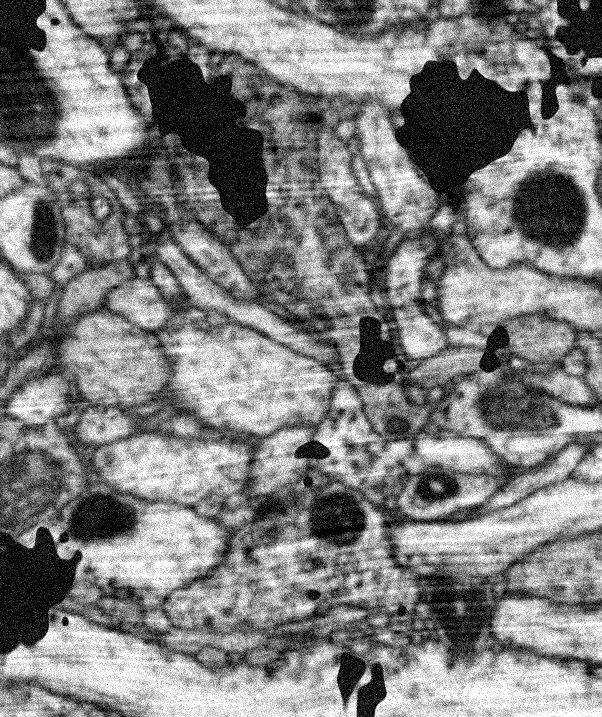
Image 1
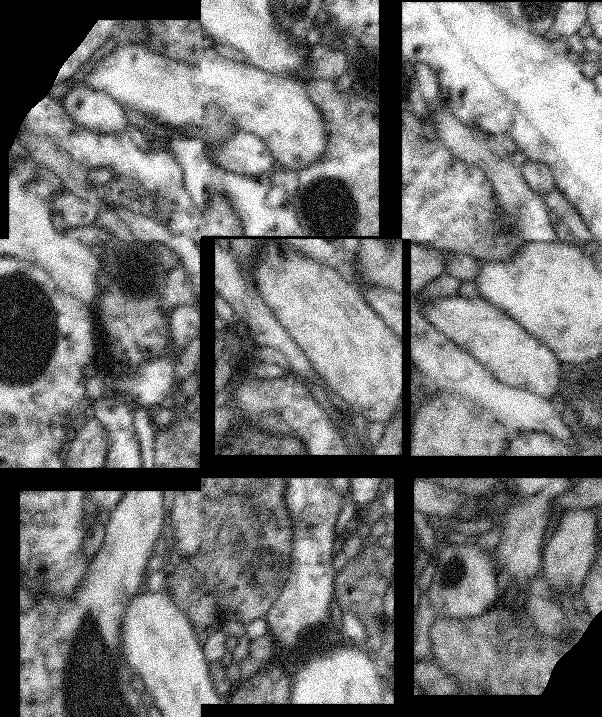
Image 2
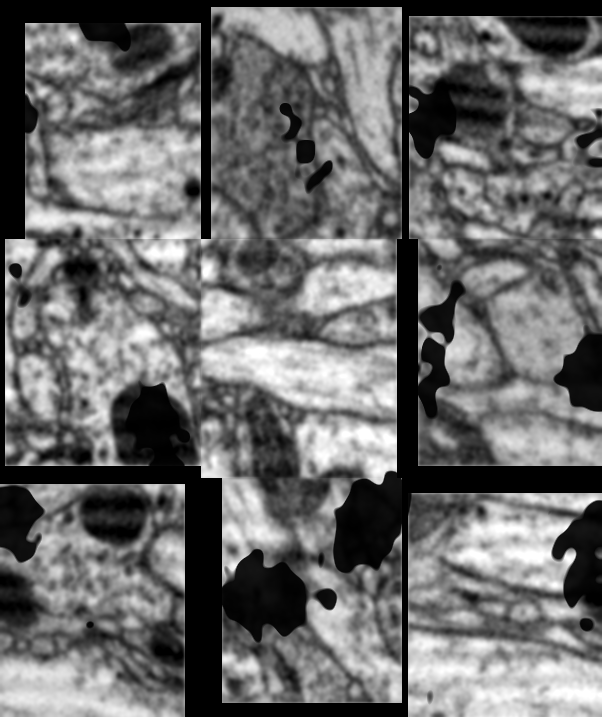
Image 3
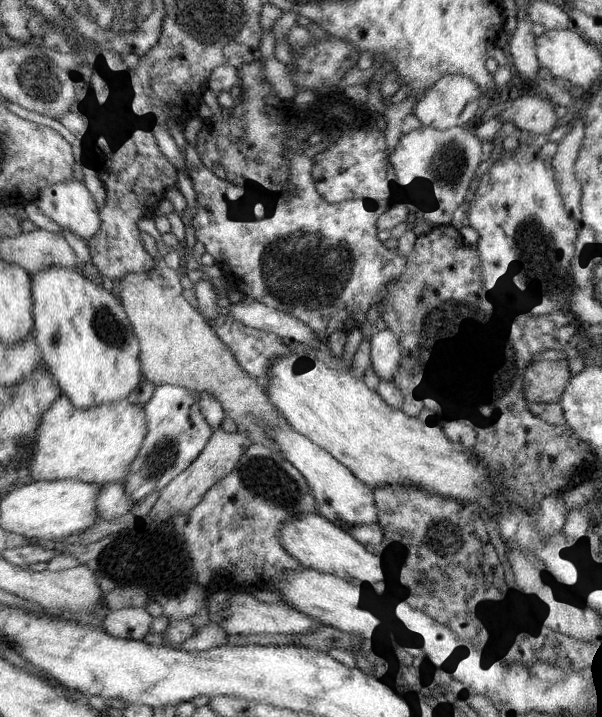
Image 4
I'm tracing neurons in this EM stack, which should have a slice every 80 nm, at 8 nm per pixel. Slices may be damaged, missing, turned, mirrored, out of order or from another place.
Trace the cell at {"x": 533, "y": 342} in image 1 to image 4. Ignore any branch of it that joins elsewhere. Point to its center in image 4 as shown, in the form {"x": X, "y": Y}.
{"x": 545, "y": 382}

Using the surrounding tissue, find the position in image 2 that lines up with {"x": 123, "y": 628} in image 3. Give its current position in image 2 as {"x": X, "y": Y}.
{"x": 423, "y": 119}

